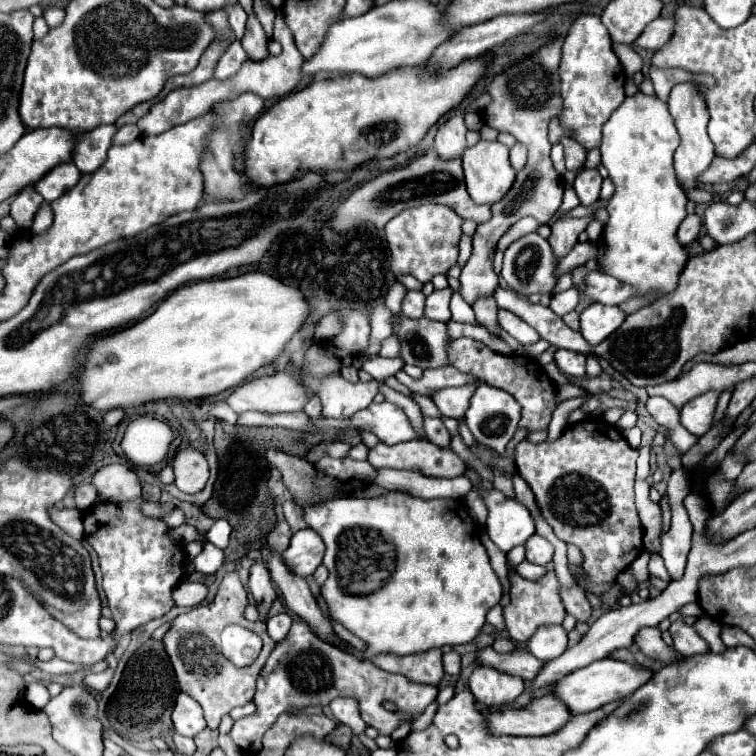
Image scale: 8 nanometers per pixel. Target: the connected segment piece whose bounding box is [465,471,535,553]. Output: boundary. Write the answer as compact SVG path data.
M465 471L465 475L473 481L473 487L479 489L487 503L487 533L491 541L503 553L509 553L509 549L513 549L515 545L525 545L525 541L535 533L535 521L531 517L531 511L517 499L511 499L497 489L485 491L477 481L477 473Z

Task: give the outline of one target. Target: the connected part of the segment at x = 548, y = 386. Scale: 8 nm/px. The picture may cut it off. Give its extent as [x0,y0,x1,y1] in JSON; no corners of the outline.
[447,337,559,433]

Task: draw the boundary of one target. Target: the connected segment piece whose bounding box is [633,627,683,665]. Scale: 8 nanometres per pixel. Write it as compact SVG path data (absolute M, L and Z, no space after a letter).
M645 627L645 629L641 629L641 633L637 633L637 637L633 641L641 649L643 655L647 655L649 659L661 661L663 665L677 663L677 661L683 659L673 647L663 643L661 631L657 627Z

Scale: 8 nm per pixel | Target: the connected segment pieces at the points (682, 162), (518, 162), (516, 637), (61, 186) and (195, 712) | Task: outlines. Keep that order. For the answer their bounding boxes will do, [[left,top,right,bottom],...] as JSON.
[[669,81,715,189],[509,143,527,171],[503,571,565,643],[35,161,81,203],[173,693,207,737]]

